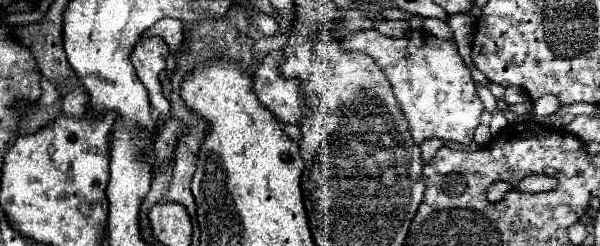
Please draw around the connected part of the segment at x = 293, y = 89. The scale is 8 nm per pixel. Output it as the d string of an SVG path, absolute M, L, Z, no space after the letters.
M281 50L269 52L253 74L253 90L259 102L269 108L279 120L283 120L285 124L299 124L301 118L307 114L303 106L301 84L297 80L287 80L277 74L281 62Z

